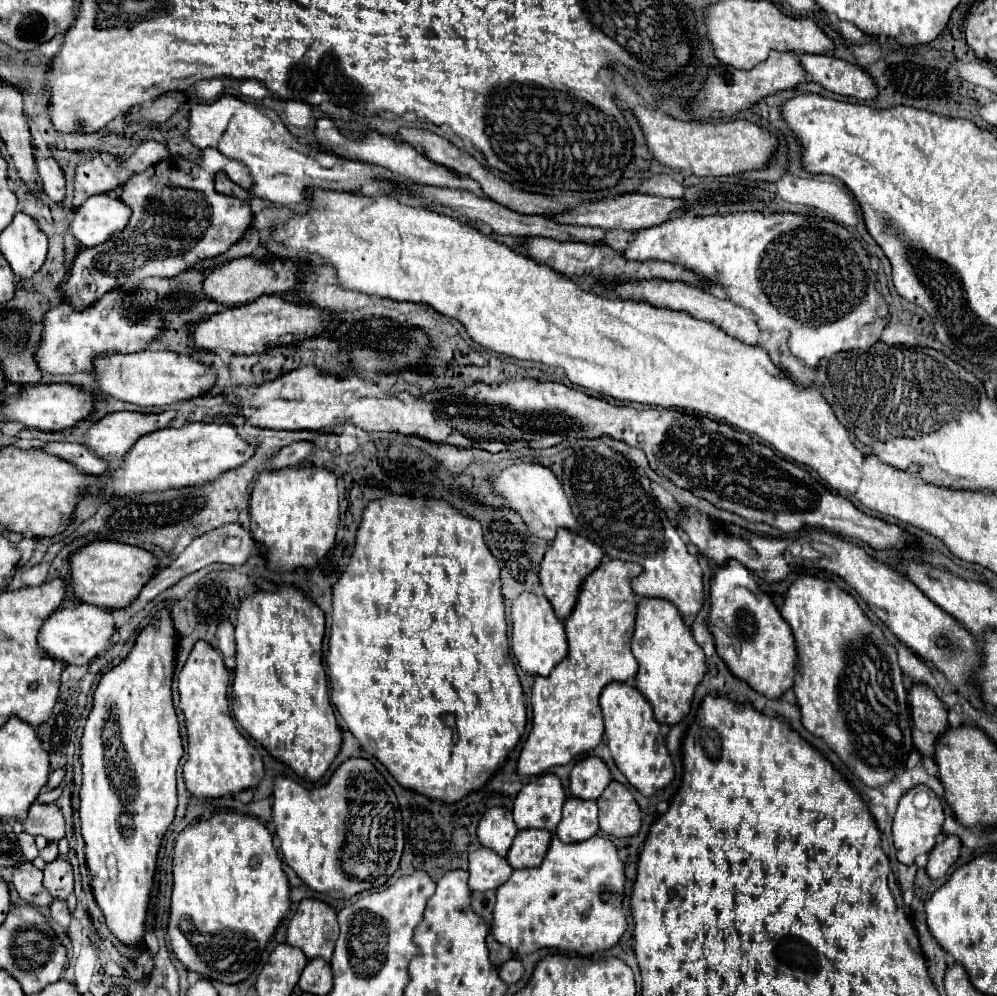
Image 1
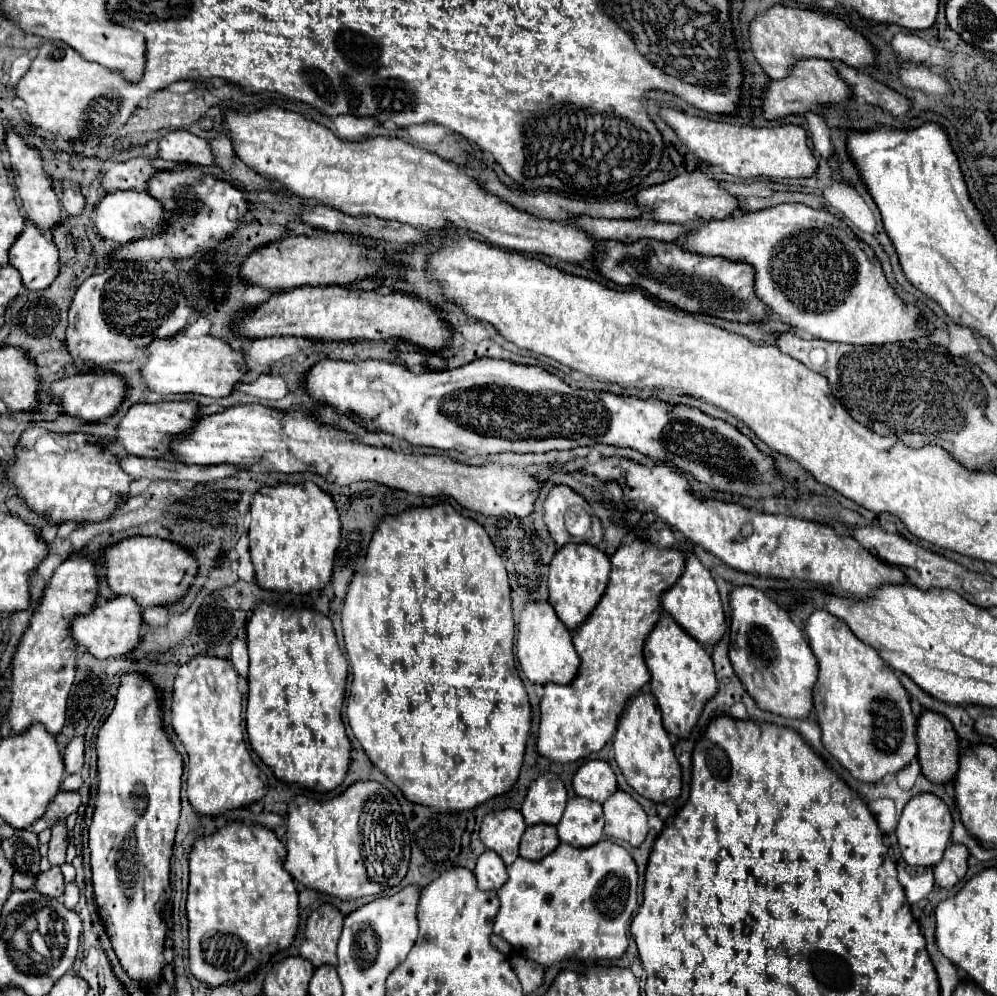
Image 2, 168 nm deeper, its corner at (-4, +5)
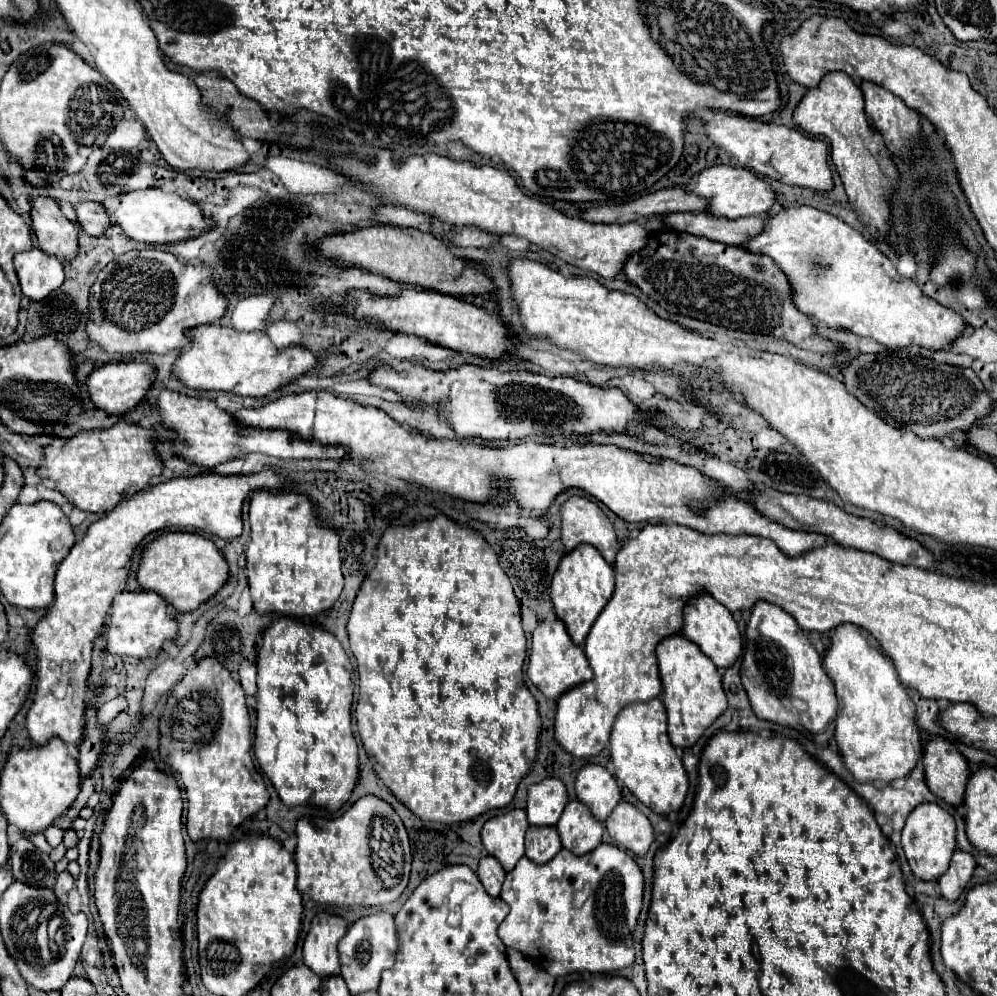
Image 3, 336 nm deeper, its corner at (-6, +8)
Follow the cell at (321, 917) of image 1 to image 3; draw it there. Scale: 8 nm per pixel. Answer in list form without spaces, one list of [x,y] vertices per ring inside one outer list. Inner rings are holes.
[[[318,913],[312,919],[304,941],[304,965],[308,965],[322,979],[340,975],[340,959],[336,947],[346,931],[348,923],[342,917]]]

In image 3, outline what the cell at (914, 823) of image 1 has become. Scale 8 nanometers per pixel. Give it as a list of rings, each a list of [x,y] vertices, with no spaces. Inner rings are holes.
[[[922,803],[920,807],[916,807],[910,813],[910,817],[902,829],[902,847],[904,847],[906,859],[910,863],[910,869],[918,879],[938,881],[946,873],[952,853],[956,851],[954,817],[936,803]]]

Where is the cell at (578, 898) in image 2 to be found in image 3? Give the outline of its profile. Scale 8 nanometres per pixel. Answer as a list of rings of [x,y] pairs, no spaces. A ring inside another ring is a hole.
[[[602,843],[598,849],[584,857],[576,857],[562,849],[550,863],[534,865],[530,859],[522,857],[516,867],[506,873],[500,897],[510,905],[510,913],[498,929],[498,935],[506,947],[512,947],[526,955],[534,965],[542,967],[554,977],[564,977],[570,973],[614,973],[626,969],[636,959],[634,931],[638,925],[638,915],[642,911],[644,897],[644,877],[632,855],[626,851]],[[584,883],[592,885],[592,895],[586,899],[582,909],[572,907],[572,893],[582,889]]]

